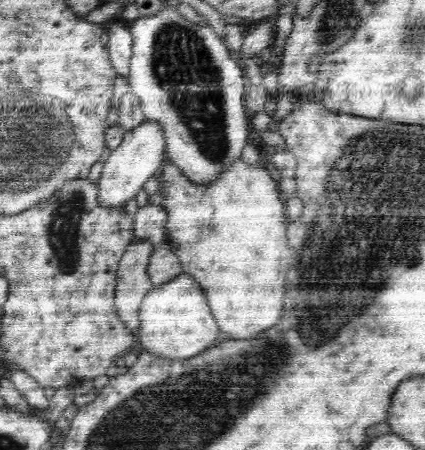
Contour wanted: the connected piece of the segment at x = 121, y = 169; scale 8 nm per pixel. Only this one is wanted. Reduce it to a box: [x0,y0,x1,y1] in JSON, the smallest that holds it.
[97,120,167,206]

